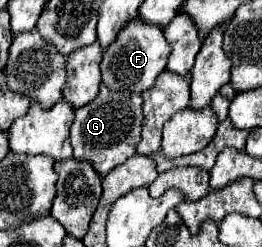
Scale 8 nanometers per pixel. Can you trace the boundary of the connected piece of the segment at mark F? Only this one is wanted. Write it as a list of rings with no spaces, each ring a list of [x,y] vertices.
[[[133,19],[119,31],[115,43],[111,43],[109,49],[103,53],[103,61],[101,61],[103,85],[113,91],[127,91],[141,95],[145,89],[149,89],[155,83],[155,77],[165,69],[169,53],[171,49],[163,37],[163,31],[157,25],[149,25],[149,23],[141,23],[141,19]]]

